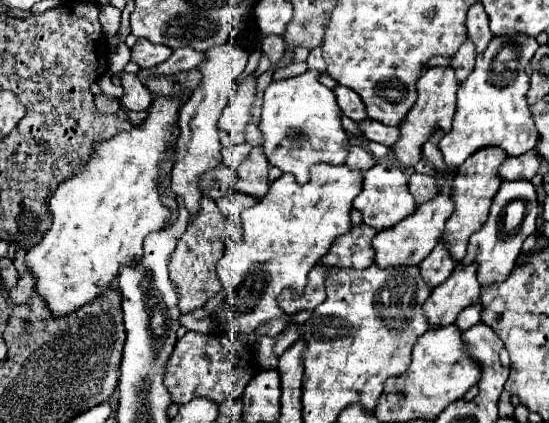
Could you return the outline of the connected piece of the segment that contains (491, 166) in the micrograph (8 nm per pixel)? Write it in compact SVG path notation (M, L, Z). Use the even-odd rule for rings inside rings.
M484 148L484 152L476 152L476 156L470 156L464 162L464 168L458 168L458 176L452 182L452 200L454 200L454 212L446 220L446 232L442 236L444 246L448 254L460 262L466 256L468 238L480 230L480 226L488 220L492 198L496 196L502 180L498 178L498 166L506 160L504 152L496 152L496 148Z

